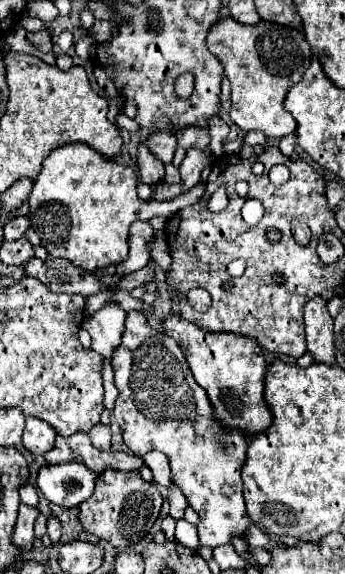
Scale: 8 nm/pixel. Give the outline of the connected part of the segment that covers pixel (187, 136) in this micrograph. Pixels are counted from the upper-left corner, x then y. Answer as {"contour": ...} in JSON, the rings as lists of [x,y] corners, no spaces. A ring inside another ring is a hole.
{"contour":[[[189,126],[184,129],[185,131],[176,132],[178,146],[184,149],[189,147],[199,147],[206,149],[210,142],[209,134],[206,129]]]}

